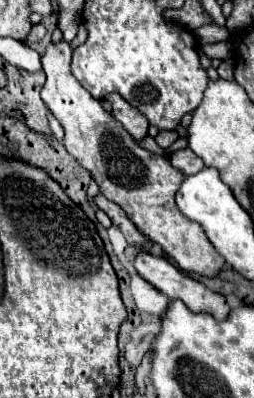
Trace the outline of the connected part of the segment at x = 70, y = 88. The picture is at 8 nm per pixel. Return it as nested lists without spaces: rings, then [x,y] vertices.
[[[61,40],[49,44],[41,56],[47,82],[41,90],[45,106],[53,112],[65,130],[63,144],[67,152],[91,172],[93,180],[99,184],[101,194],[121,206],[129,220],[137,226],[141,234],[157,242],[165,256],[171,258],[183,272],[195,272],[199,276],[213,278],[223,270],[223,256],[213,248],[203,228],[197,222],[187,220],[175,204],[175,192],[183,182],[183,174],[169,164],[167,156],[151,154],[135,144],[135,140],[119,126],[119,122],[103,110],[101,102],[95,100],[71,74],[71,46]]]

